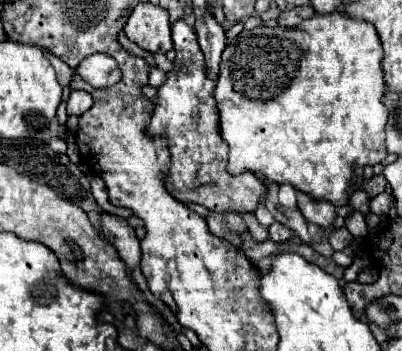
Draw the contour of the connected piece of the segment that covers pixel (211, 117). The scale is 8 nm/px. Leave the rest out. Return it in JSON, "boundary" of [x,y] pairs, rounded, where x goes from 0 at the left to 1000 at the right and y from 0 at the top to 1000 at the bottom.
{"boundary":[[[458,57],[428,74],[433,114],[433,194],[413,205],[413,228],[393,245],[383,279],[383,319],[368,353],[368,387],[408,393],[423,427],[423,479],[408,513],[413,541],[448,575],[483,575],[532,604],[632,604],[662,524],[632,496],[577,501],[562,490],[567,416],[547,393],[542,308],[532,285],[537,234],[512,222],[507,165],[488,114],[488,91]]]}

